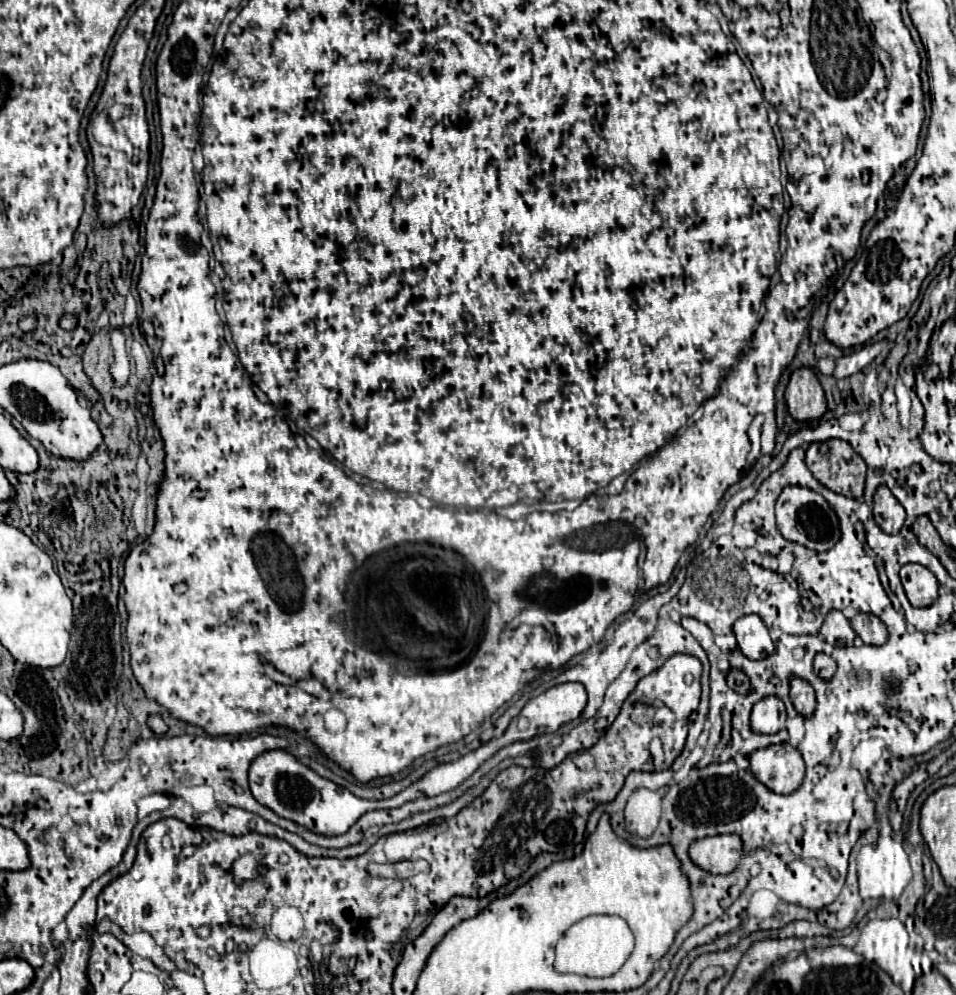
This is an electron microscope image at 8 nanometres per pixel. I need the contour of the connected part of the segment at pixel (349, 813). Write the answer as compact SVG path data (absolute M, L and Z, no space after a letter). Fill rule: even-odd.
M271 749L253 759L249 767L249 787L253 797L261 805L267 805L277 815L291 819L297 825L311 829L313 833L329 837L343 835L363 813L373 809L385 809L385 799L381 801L359 799L345 787L339 787L333 781L317 775L313 769L297 761L285 749Z

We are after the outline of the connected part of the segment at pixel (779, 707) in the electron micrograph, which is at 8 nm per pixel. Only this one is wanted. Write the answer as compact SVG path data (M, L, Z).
M765 697L753 705L751 711L751 729L757 733L777 733L785 729L787 711L781 699Z

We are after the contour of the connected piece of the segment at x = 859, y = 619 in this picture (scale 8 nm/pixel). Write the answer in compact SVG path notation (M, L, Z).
M857 613L851 619L851 627L867 645L883 645L887 641L887 627L871 613Z

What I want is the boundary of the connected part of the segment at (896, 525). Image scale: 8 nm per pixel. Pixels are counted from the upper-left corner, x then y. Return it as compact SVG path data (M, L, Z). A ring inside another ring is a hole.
M877 487L873 495L873 515L885 533L897 533L905 521L903 505L893 497L889 487Z

